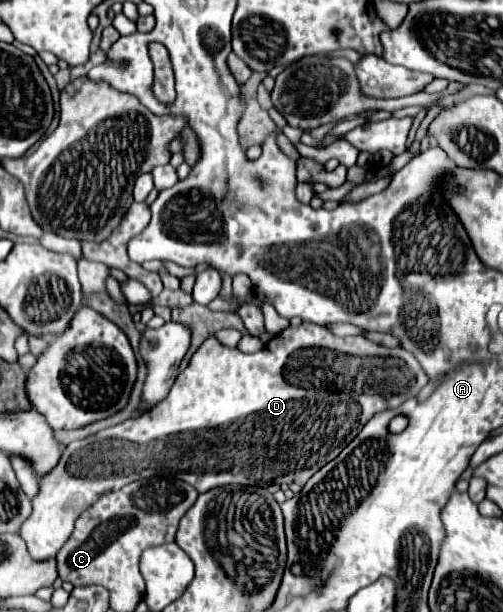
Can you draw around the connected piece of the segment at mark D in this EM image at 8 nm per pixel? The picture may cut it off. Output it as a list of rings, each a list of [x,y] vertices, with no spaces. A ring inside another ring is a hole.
[[[304,321],[298,327],[286,327],[274,335],[264,349],[250,355],[224,347],[216,337],[208,337],[192,355],[190,365],[176,377],[168,397],[158,407],[64,447],[56,469],[40,477],[38,495],[32,499],[32,515],[24,521],[20,537],[26,541],[34,559],[44,561],[56,557],[56,551],[68,541],[74,521],[84,509],[94,505],[92,495],[118,491],[140,477],[172,475],[190,483],[198,493],[232,483],[260,487],[280,485],[290,473],[300,475],[300,483],[304,483],[332,461],[360,433],[372,415],[400,407],[402,401],[416,397],[426,383],[428,375],[416,357],[402,347],[388,349],[366,337],[336,337],[316,323]]]

